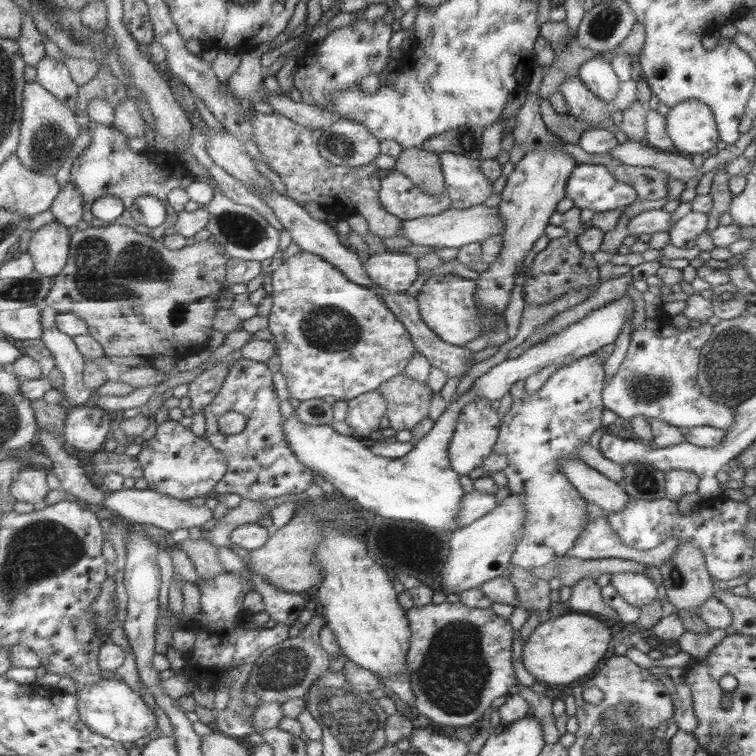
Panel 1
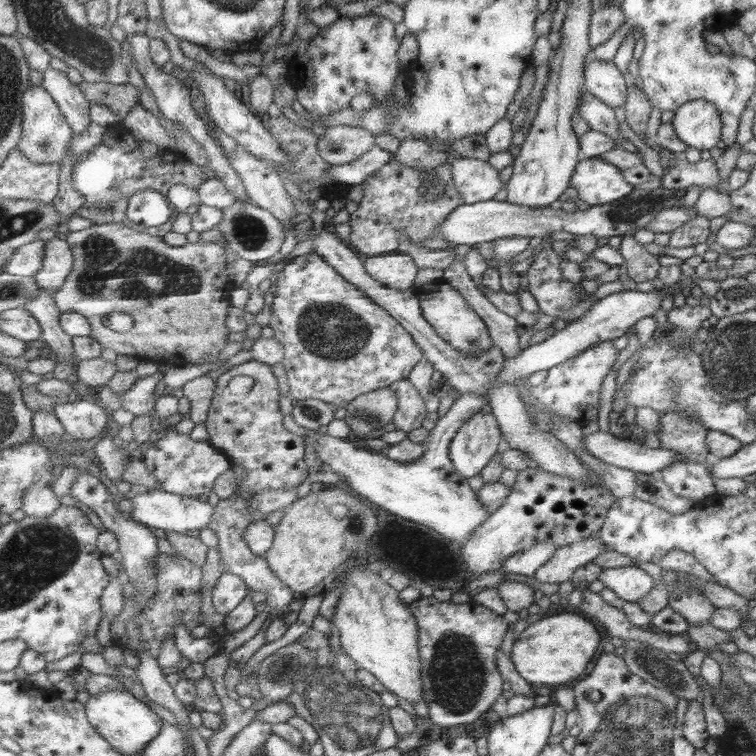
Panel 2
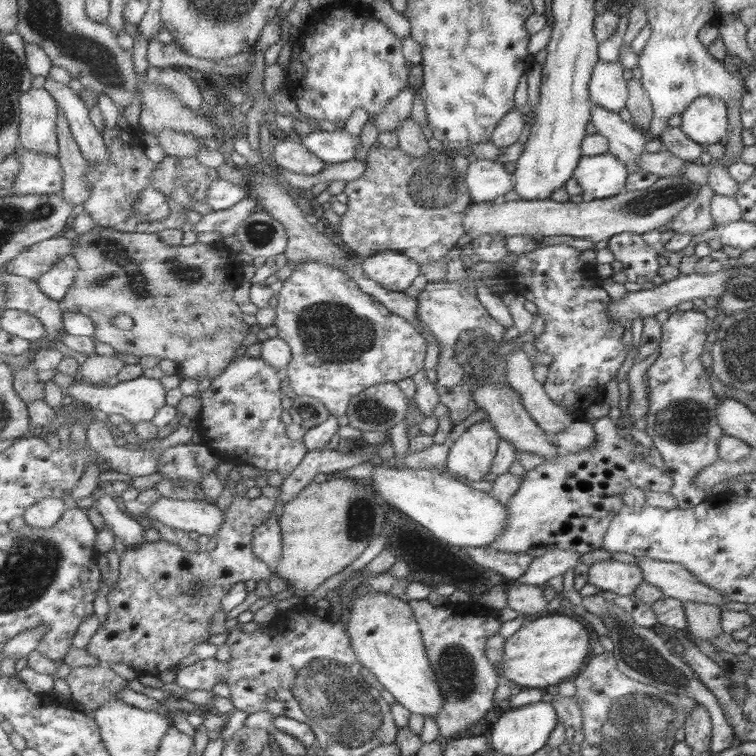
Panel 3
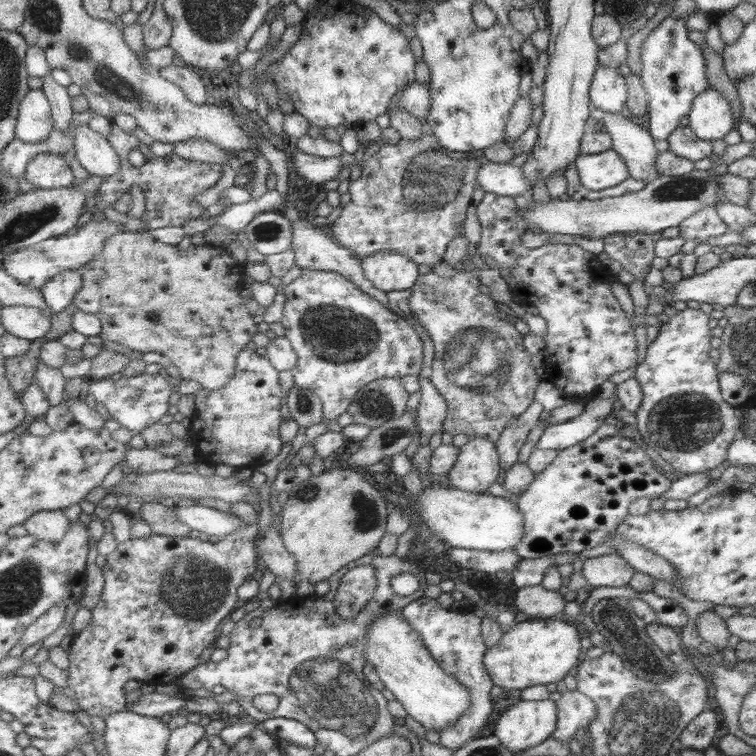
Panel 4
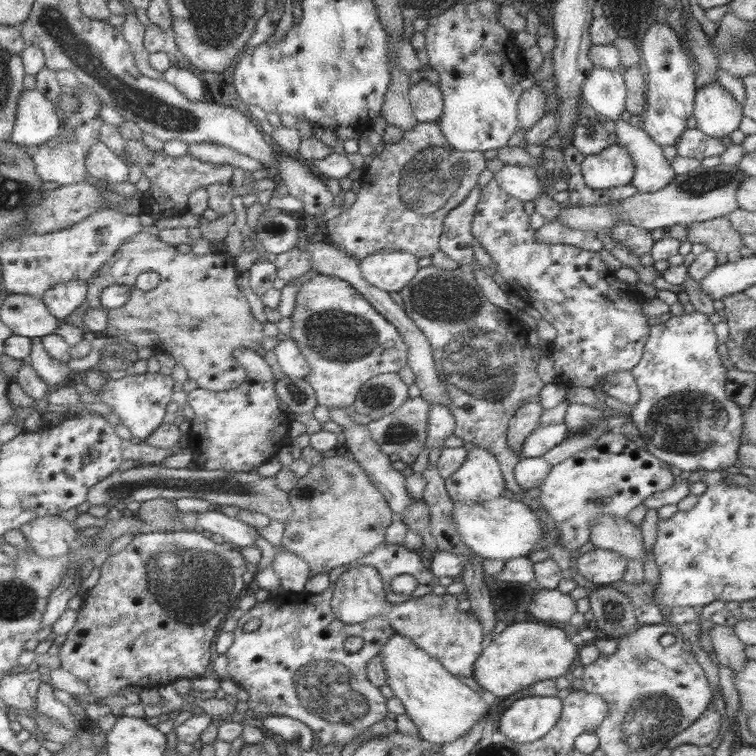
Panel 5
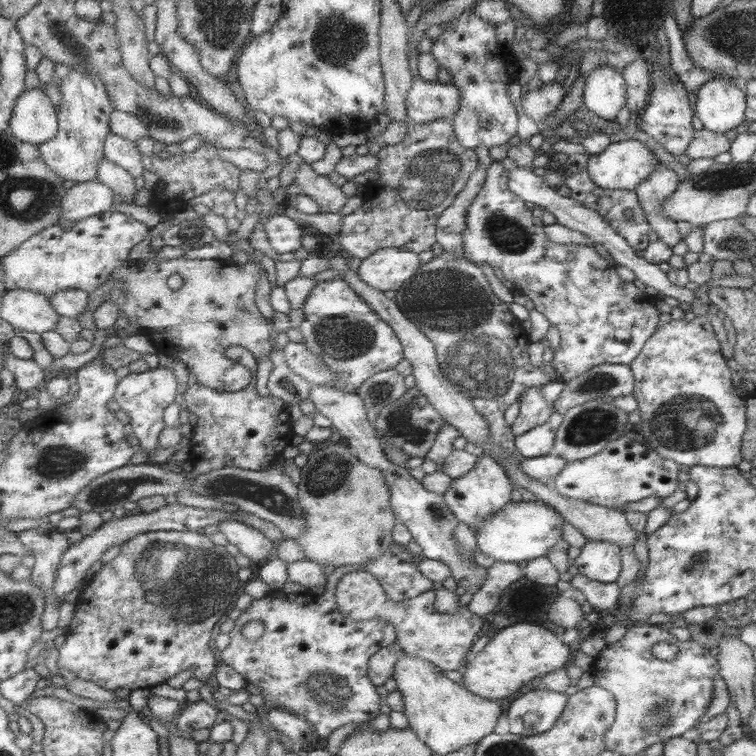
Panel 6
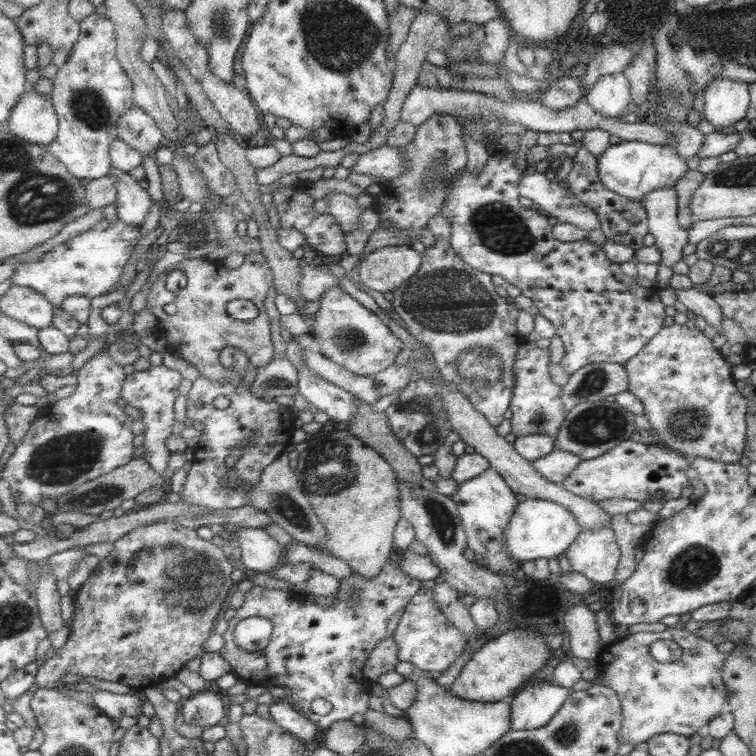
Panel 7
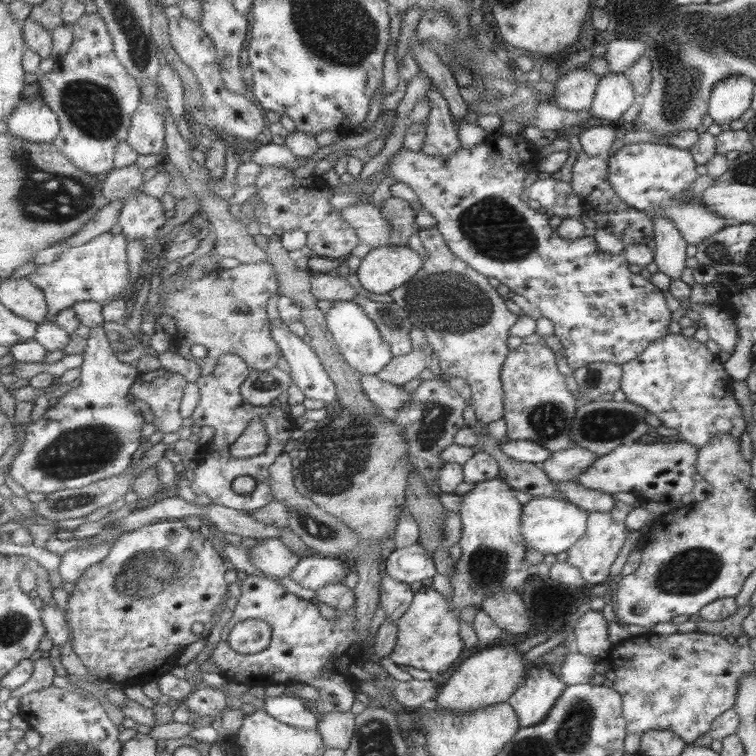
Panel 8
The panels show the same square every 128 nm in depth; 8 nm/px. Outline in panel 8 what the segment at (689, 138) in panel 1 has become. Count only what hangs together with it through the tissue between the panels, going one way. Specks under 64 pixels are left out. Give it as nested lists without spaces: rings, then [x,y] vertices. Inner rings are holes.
[[[729,76],[717,82],[708,96],[707,115],[717,125],[739,119],[749,108],[755,82],[743,76]]]

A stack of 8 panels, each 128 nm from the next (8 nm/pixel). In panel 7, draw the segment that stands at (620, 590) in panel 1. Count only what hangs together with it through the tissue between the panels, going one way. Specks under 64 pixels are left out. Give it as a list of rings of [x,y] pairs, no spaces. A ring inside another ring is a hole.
[[[609,527],[581,531],[565,550],[571,571],[579,572],[597,586],[612,586],[620,551]]]

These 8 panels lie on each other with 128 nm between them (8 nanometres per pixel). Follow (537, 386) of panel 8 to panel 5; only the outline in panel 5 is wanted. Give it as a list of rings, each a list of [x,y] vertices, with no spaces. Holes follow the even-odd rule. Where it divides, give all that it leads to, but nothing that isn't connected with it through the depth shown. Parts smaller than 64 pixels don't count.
[[[533,402],[525,406],[521,405],[509,418],[506,440],[507,446],[513,452],[521,455],[521,442],[542,423],[543,410],[539,402]]]

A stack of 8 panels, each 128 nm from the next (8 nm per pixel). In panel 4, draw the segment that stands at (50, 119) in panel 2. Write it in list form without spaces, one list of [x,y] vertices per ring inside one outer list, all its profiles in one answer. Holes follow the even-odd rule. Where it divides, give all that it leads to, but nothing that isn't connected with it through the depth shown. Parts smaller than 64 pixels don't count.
[[[42,89],[30,91],[20,105],[17,138],[28,143],[41,143],[55,129],[52,105],[45,92]]]

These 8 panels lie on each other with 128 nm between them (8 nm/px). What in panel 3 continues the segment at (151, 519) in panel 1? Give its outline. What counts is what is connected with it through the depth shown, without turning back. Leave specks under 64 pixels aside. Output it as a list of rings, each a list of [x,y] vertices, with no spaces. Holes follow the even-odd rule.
[[[162,496],[148,506],[146,516],[187,533],[216,537],[226,520],[226,510],[207,500]]]

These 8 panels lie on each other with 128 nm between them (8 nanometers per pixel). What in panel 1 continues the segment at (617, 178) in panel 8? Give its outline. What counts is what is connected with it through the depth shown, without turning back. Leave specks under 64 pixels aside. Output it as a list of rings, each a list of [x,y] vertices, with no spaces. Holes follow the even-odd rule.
[[[593,163],[575,164],[564,194],[575,208],[588,208],[595,213],[622,208],[641,198],[629,184],[615,180],[605,165]]]

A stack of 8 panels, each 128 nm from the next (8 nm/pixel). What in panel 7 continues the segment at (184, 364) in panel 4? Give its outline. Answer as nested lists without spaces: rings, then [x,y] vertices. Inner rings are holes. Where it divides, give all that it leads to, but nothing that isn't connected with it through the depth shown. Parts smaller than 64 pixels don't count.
[[[253,251],[245,256],[245,261],[237,269],[229,269],[225,266],[217,266],[217,262],[211,259],[194,258],[181,261],[179,265],[175,265],[170,268],[170,271],[174,268],[179,268],[187,276],[187,284],[185,287],[176,291],[167,290],[167,273],[161,273],[151,285],[148,295],[146,308],[154,314],[159,324],[163,324],[165,332],[173,336],[175,342],[183,342],[183,344],[172,344],[169,347],[171,352],[180,353],[181,348],[179,346],[187,346],[187,354],[185,358],[195,364],[200,370],[202,376],[210,378],[215,382],[223,382],[223,384],[236,384],[241,381],[240,372],[233,367],[228,367],[223,364],[220,358],[221,352],[225,347],[237,347],[243,349],[249,355],[249,360],[260,369],[265,368],[269,363],[275,359],[275,346],[273,346],[273,340],[271,340],[271,320],[269,320],[269,314],[267,314],[267,308],[265,308],[265,298],[269,294],[271,287],[275,287],[274,272],[272,265],[269,264],[267,256],[261,251]],[[237,298],[244,298],[245,300],[251,300],[259,310],[259,315],[256,319],[241,322],[241,320],[235,320],[227,314],[227,304],[231,300],[237,300]],[[167,304],[174,304],[176,306],[176,313],[167,314],[165,312],[165,306]]]

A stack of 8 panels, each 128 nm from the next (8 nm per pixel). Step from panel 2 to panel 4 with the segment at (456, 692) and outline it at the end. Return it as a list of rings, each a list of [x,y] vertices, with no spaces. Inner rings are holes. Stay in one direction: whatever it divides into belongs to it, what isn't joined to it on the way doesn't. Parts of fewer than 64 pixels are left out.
[[[424,597],[409,604],[401,613],[405,615],[405,619],[413,625],[413,628],[421,633],[421,640],[428,647],[428,652],[436,664],[445,673],[463,684],[469,690],[469,696],[472,697],[472,706],[465,710],[461,718],[457,719],[457,722],[449,724],[445,730],[438,732],[439,740],[437,742],[453,754],[477,738],[477,734],[486,723],[487,717],[491,714],[491,706],[493,706],[492,698],[489,697],[493,683],[485,671],[483,662],[487,649],[484,642],[481,642],[482,634],[479,634],[479,626],[483,620],[473,616],[471,611],[449,612],[445,608],[439,608],[435,599]]]

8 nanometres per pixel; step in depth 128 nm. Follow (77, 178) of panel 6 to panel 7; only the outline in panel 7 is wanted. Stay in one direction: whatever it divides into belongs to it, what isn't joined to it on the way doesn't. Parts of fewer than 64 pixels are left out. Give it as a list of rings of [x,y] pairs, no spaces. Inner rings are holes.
[[[91,14],[81,23],[81,37],[68,61],[52,78],[50,96],[60,116],[60,131],[53,144],[48,145],[53,156],[57,156],[69,172],[79,179],[101,179],[113,170],[110,154],[113,141],[119,138],[119,123],[125,112],[136,107],[136,89],[132,78],[125,73],[119,59],[116,22],[104,14]]]

